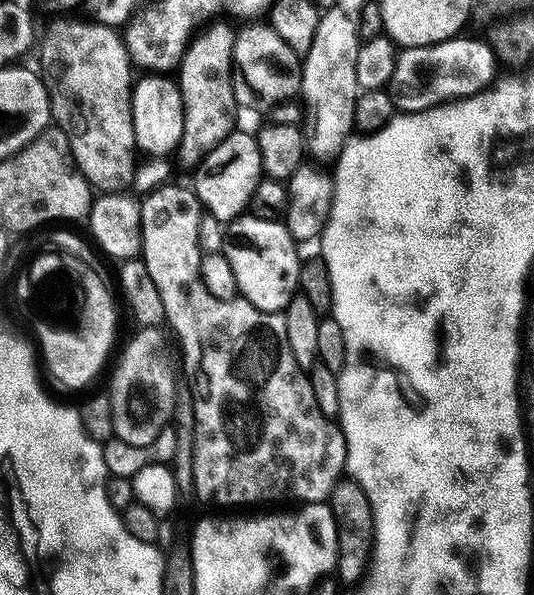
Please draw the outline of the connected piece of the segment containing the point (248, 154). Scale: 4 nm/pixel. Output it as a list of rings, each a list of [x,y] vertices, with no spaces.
[[[235,130],[218,146],[204,156],[194,171],[194,191],[200,199],[201,209],[207,215],[225,222],[237,220],[248,212],[250,198],[254,198],[254,186],[262,178],[262,158],[258,154],[258,142],[250,131]]]

